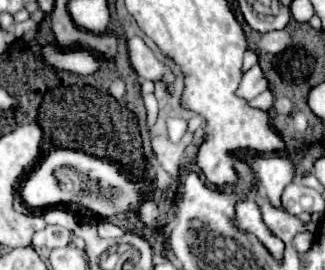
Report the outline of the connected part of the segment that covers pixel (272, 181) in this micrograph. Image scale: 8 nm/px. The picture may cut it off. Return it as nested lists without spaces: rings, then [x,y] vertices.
[[[254,156],[246,162],[254,168],[266,198],[272,202],[272,206],[280,208],[282,206],[280,196],[296,174],[292,160],[288,156]]]

